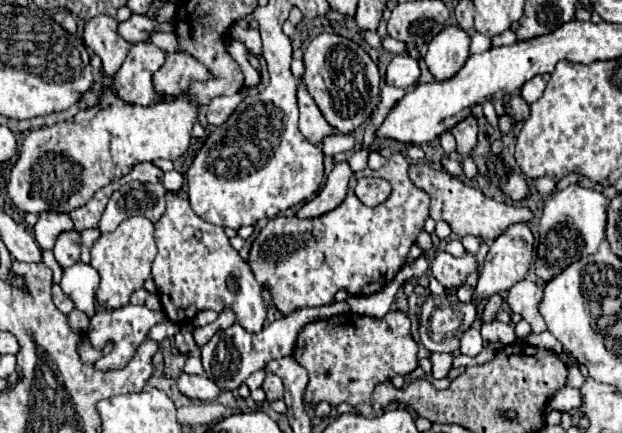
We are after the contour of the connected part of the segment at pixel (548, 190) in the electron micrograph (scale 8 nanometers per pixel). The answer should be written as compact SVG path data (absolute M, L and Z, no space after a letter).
M545 178L545 180L535 180L533 182L535 190L541 194L541 196L551 196L555 192L555 182L551 178Z

